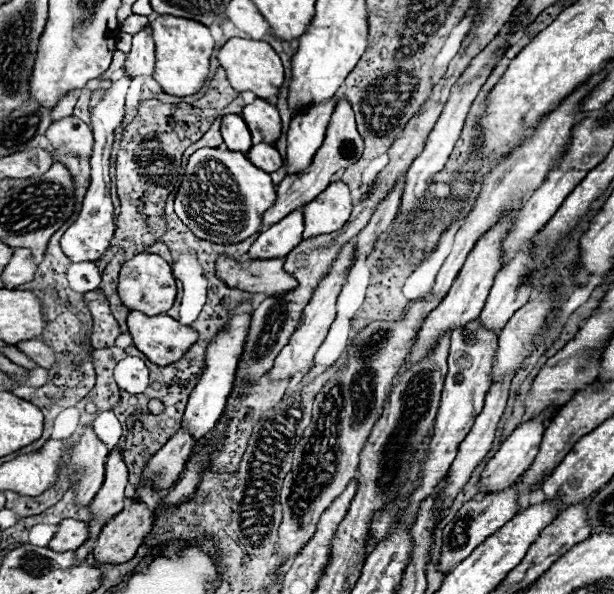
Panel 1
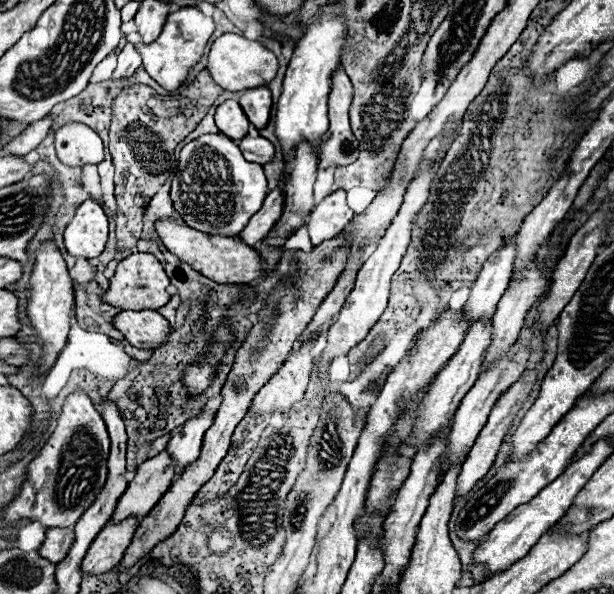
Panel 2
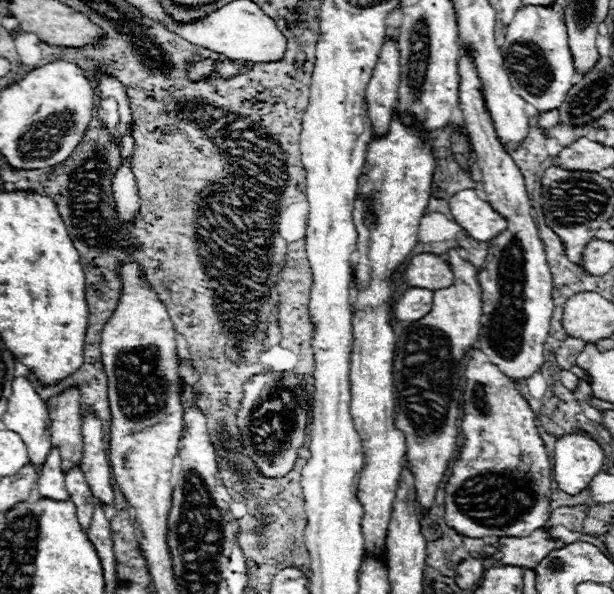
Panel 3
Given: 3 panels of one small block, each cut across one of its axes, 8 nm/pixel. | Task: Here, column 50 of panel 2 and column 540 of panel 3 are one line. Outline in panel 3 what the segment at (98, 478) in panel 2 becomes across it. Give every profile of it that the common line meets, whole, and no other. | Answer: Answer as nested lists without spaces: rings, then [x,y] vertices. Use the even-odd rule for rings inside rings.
[[[474,360],[466,366],[466,390],[464,390],[464,416],[462,434],[464,444],[458,462],[452,466],[452,476],[446,484],[446,514],[444,520],[456,532],[472,538],[488,536],[528,536],[542,528],[550,516],[550,484],[552,484],[552,462],[546,452],[544,440],[536,428],[536,416],[518,392],[516,382],[502,374],[494,364],[476,364]]]

